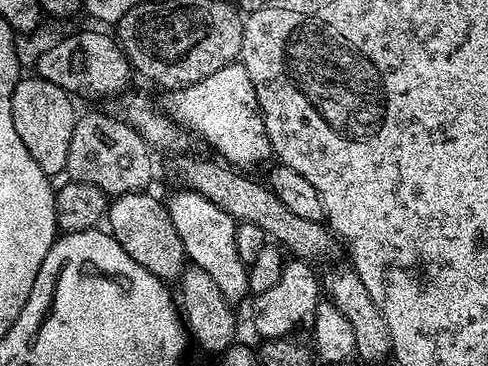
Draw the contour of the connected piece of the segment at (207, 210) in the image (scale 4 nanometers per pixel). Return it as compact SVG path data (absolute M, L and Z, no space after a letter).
M176 191L172 198L167 198L166 204L174 231L178 231L178 239L182 239L185 258L210 275L228 302L237 303L243 297L247 298L248 266L238 259L238 247L234 244L238 222L226 215L222 207L210 203L210 199L197 193Z

